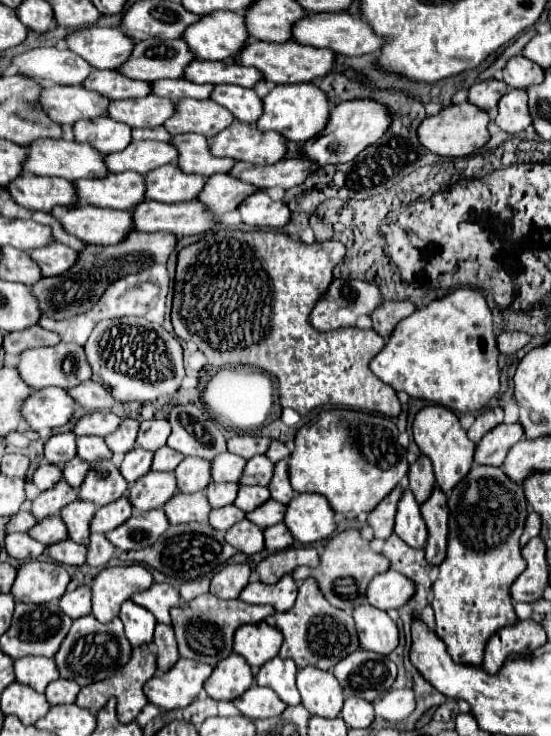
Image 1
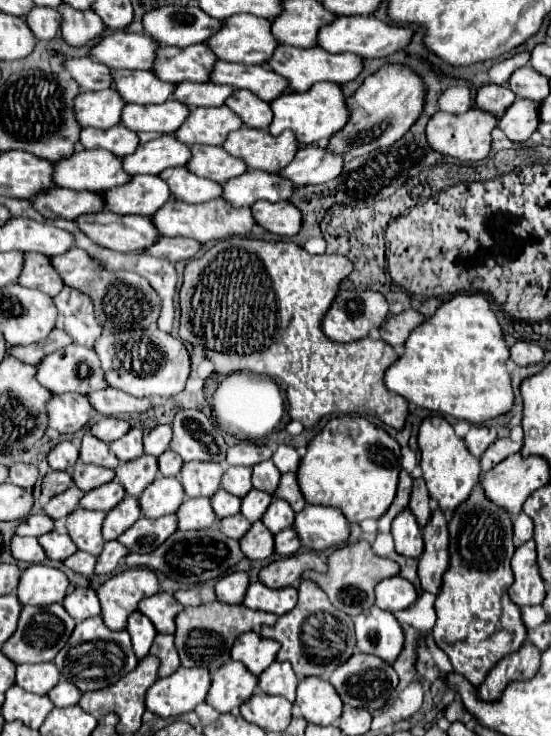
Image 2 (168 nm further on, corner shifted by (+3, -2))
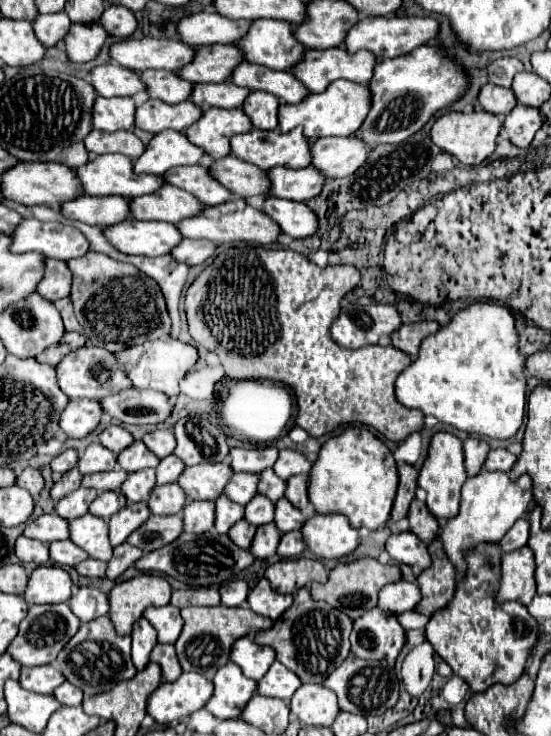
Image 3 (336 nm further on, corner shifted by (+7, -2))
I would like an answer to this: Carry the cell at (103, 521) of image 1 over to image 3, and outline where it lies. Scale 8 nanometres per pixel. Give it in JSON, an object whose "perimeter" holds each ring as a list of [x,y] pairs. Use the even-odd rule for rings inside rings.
{"perimeter":[[[130,502],[128,506],[124,506],[124,510],[120,510],[120,514],[114,514],[108,520],[110,526],[110,542],[112,546],[118,546],[122,542],[126,542],[126,538],[148,520],[150,510],[146,506],[146,502]]]}

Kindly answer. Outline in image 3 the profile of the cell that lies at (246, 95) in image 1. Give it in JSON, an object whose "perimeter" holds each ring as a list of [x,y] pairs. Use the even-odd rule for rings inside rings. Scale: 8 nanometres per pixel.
{"perimeter":[[[250,92],[242,104],[244,114],[252,120],[252,126],[258,130],[274,130],[278,126],[278,106],[276,100],[268,92]]]}

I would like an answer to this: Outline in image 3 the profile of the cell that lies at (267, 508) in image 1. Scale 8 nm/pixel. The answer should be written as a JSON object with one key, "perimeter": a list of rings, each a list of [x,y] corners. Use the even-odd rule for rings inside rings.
{"perimeter":[[[280,498],[276,502],[276,510],[274,510],[274,524],[276,528],[284,534],[290,530],[300,530],[304,524],[304,514],[300,510],[296,510],[286,498]]]}

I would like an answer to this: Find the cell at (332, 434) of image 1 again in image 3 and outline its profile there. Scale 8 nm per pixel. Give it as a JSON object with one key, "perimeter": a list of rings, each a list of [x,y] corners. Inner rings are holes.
{"perimeter":[[[348,426],[342,434],[332,436],[322,444],[316,462],[308,474],[308,498],[316,512],[338,512],[350,520],[352,528],[376,530],[390,516],[394,494],[398,488],[396,462],[388,446],[370,430]]]}

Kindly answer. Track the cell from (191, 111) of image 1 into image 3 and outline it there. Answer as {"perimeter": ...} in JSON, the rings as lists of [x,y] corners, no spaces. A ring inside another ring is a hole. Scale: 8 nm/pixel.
{"perimeter":[[[208,108],[192,126],[186,128],[184,134],[192,144],[206,150],[206,154],[212,158],[224,158],[230,154],[230,138],[244,134],[250,128],[250,118],[240,108]]]}

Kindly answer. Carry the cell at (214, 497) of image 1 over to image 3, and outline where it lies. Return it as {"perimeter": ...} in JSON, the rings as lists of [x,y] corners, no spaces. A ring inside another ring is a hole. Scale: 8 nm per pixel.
{"perimeter":[[[220,494],[220,498],[216,498],[216,522],[214,528],[220,534],[226,534],[228,528],[244,518],[244,506],[228,500],[224,494]]]}

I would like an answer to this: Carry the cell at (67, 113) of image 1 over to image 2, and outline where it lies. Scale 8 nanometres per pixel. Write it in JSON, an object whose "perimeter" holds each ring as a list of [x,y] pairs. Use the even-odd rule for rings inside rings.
{"perimeter":[[[114,88],[98,90],[98,92],[82,92],[76,96],[74,110],[76,118],[82,126],[102,128],[108,130],[116,124],[120,124],[122,108],[126,102],[120,98],[120,94]]]}

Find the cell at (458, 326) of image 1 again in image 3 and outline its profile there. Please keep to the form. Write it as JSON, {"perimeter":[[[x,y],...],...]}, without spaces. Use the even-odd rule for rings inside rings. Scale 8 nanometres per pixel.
{"perimeter":[[[474,302],[420,344],[420,356],[396,378],[396,398],[470,434],[506,440],[524,420],[526,376],[512,312],[496,302]]]}

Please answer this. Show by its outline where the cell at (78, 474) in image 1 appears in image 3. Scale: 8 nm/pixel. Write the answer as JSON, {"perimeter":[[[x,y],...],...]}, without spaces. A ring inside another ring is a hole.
{"perimeter":[[[110,470],[110,472],[100,472],[100,474],[88,474],[82,478],[82,486],[86,488],[96,488],[98,492],[104,490],[118,490],[120,484],[128,478],[126,470]]]}

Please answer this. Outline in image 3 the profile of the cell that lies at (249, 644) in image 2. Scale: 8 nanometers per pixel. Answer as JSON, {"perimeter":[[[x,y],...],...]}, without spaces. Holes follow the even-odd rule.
{"perimeter":[[[244,636],[234,642],[230,660],[242,668],[244,676],[258,682],[274,662],[274,650],[270,646],[256,644],[250,636]]]}

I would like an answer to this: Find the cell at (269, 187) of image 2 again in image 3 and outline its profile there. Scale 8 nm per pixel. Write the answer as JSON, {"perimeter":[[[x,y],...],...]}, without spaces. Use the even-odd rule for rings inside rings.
{"perimeter":[[[276,166],[266,174],[268,178],[272,178],[272,194],[268,196],[280,196],[286,200],[298,200],[298,202],[310,200],[316,194],[320,194],[324,184],[324,176],[312,166],[300,170]]]}

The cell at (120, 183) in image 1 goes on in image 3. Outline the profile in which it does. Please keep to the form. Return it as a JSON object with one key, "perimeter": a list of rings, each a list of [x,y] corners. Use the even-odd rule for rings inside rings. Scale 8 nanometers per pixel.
{"perimeter":[[[164,184],[164,190],[156,190],[156,194],[132,200],[132,216],[136,220],[162,220],[176,224],[198,214],[202,208],[204,206],[192,194],[170,184]]]}

